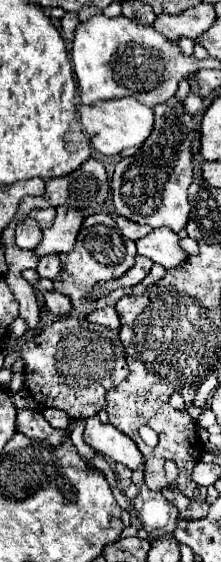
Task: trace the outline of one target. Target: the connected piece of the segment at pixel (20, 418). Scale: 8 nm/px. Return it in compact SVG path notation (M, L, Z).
M18 408L16 412L16 430L22 432L28 438L36 440L50 440L52 446L60 444L64 440L64 430L54 430L50 424L44 420L42 412L32 412L28 408Z

